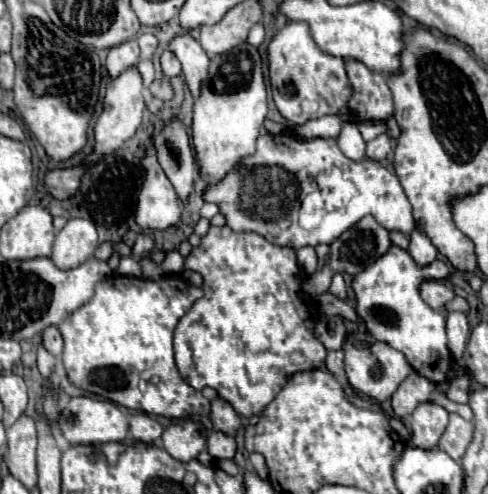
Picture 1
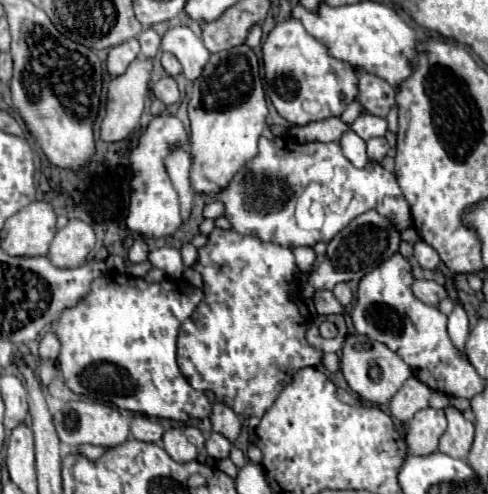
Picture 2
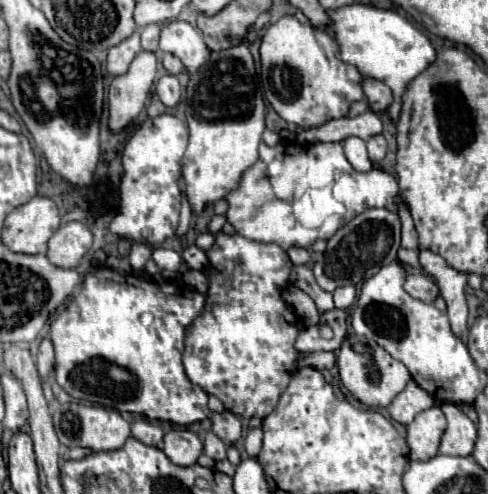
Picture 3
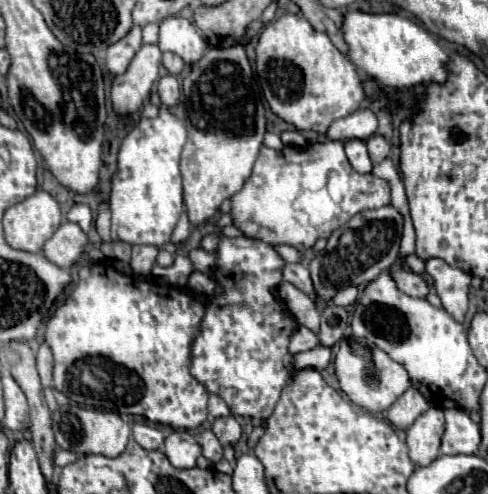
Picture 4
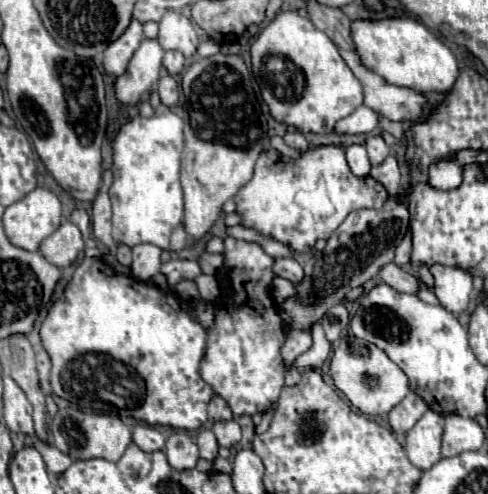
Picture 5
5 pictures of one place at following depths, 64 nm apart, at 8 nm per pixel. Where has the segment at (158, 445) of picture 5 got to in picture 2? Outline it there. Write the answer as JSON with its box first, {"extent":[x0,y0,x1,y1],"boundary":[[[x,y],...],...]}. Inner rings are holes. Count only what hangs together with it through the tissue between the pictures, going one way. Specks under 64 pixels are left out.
{"extent":[130,416,164,444],"boundary":[[[136,416],[132,420],[132,428],[130,428],[132,436],[136,440],[142,440],[142,442],[152,442],[152,444],[160,444],[162,442],[162,434],[164,434],[164,428],[150,420],[148,416]]]}

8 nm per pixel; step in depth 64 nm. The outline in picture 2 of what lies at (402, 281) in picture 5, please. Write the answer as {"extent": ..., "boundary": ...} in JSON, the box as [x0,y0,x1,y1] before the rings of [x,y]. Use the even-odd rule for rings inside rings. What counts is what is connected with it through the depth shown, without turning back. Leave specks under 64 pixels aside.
{"extent":[412,280,448,306],"boundary":[[[414,280],[412,282],[412,292],[418,300],[422,300],[428,306],[438,306],[440,300],[448,298],[444,286],[436,284],[434,280]]]}

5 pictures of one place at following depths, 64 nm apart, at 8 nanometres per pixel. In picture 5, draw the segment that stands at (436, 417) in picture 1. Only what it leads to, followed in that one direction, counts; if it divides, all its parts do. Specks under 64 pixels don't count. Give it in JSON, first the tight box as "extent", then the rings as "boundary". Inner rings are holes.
{"extent":[406,410,444,470],"boundary":[[[428,410],[406,434],[406,454],[416,468],[428,470],[442,458],[440,456],[442,432],[444,432],[444,416]]]}

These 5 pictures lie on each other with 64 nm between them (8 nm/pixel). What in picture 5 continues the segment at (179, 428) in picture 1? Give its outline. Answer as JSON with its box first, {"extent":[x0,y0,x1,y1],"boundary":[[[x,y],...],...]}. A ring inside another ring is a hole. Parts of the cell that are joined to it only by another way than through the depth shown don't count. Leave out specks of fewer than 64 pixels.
{"extent":[166,432,198,470],"boundary":[[[174,432],[168,440],[166,440],[166,458],[168,464],[174,470],[186,470],[186,468],[194,468],[198,462],[198,448],[194,444],[194,440],[184,434],[184,432]]]}

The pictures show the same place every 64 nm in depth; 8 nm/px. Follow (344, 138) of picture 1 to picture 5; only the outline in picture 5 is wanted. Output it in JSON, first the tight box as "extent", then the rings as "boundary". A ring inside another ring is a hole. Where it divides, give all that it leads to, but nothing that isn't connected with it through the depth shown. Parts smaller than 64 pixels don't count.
{"extent":[346,146,370,176],"boundary":[[[350,146],[346,150],[346,160],[348,160],[348,166],[352,168],[352,174],[356,176],[368,176],[370,174],[370,162],[368,162],[368,154],[366,154],[366,148],[364,146]]]}

